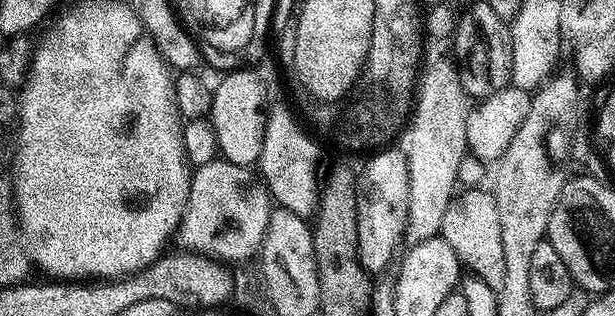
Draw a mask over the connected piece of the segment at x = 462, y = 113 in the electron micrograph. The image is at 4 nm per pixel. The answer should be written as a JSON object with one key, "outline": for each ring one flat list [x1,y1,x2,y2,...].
{"outline":[[451,60,448,61,423,66,410,124,398,138,398,148,406,155,410,171,410,211,404,232,404,241,408,243,440,236,446,207,450,207,458,189,456,180,460,177,464,156,467,158,470,153,466,135,470,98,464,84,460,82,459,68]]}

